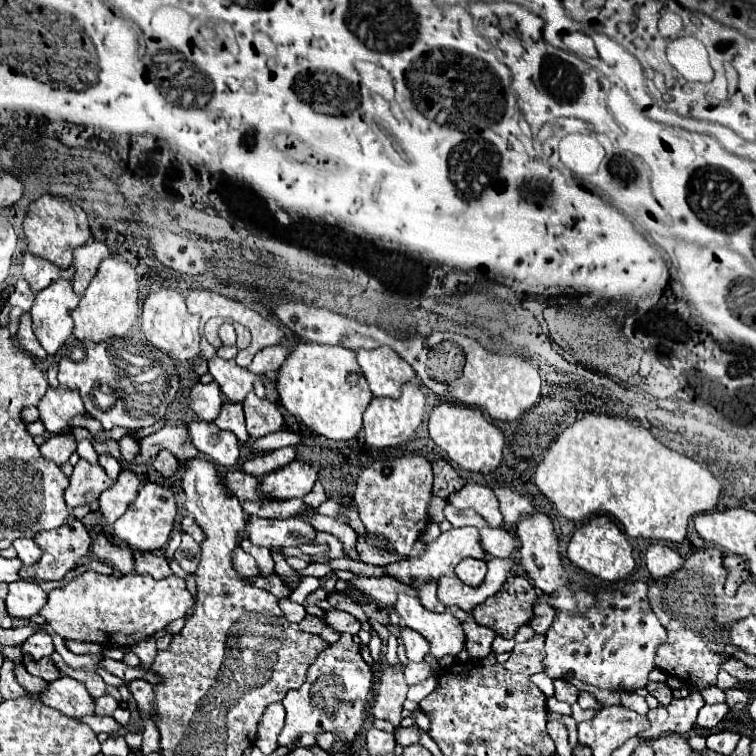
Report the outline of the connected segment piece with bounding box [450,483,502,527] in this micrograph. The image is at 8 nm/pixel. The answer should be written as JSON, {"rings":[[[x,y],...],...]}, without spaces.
{"rings":[[[466,483],[460,491],[450,495],[450,503],[458,509],[474,509],[480,513],[490,525],[502,525],[502,513],[498,509],[498,499],[490,487],[478,483]]]}

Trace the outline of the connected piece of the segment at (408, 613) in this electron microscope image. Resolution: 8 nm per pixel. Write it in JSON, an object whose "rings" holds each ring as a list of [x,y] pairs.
{"rings":[[[398,593],[394,611],[402,617],[404,625],[418,631],[430,643],[430,655],[442,659],[444,655],[458,655],[464,649],[464,631],[460,621],[450,613],[432,613],[424,609],[418,597]]]}

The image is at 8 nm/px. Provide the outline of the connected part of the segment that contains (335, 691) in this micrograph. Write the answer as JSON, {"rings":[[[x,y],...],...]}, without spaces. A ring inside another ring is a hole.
{"rings":[[[342,633],[340,639],[330,645],[330,649],[322,651],[314,665],[310,665],[306,683],[298,691],[288,691],[282,699],[286,709],[286,725],[278,737],[278,743],[288,747],[294,743],[296,733],[318,735],[324,731],[332,731],[340,739],[352,741],[364,725],[364,713],[372,685],[372,671],[364,663],[358,645],[350,633]]]}

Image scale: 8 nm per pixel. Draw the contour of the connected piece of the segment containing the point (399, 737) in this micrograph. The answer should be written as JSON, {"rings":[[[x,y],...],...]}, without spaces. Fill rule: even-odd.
{"rings":[[[414,725],[414,727],[410,727],[410,729],[398,727],[394,735],[396,735],[396,741],[398,741],[400,745],[404,745],[404,747],[414,745],[414,743],[418,743],[418,741],[420,741],[420,729],[418,729],[416,725]]]}

